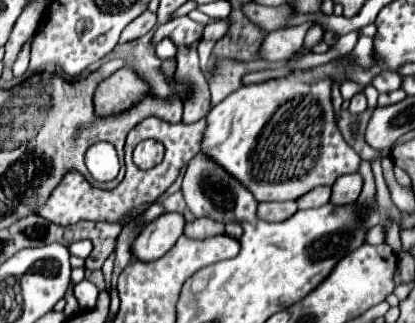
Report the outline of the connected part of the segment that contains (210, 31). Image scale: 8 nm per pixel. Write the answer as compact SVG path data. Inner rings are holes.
M224 19L224 21L218 21L218 23L210 23L210 25L206 25L204 27L204 39L220 39L226 31L228 31L228 27L230 27L230 19Z

